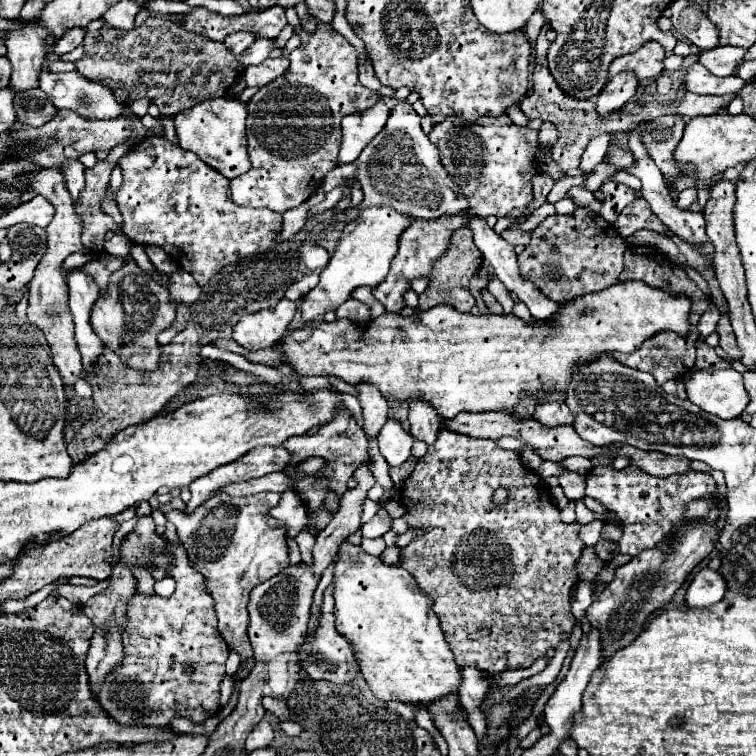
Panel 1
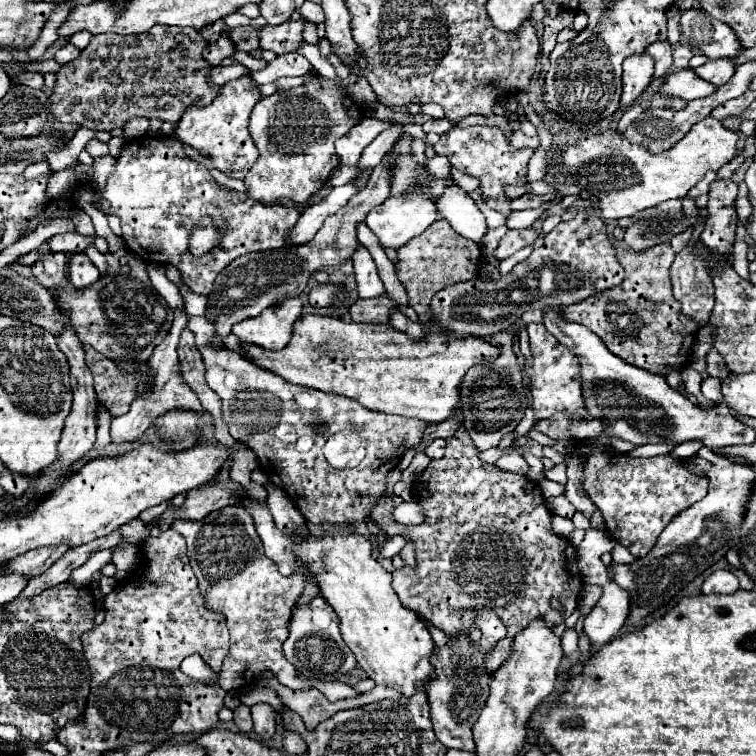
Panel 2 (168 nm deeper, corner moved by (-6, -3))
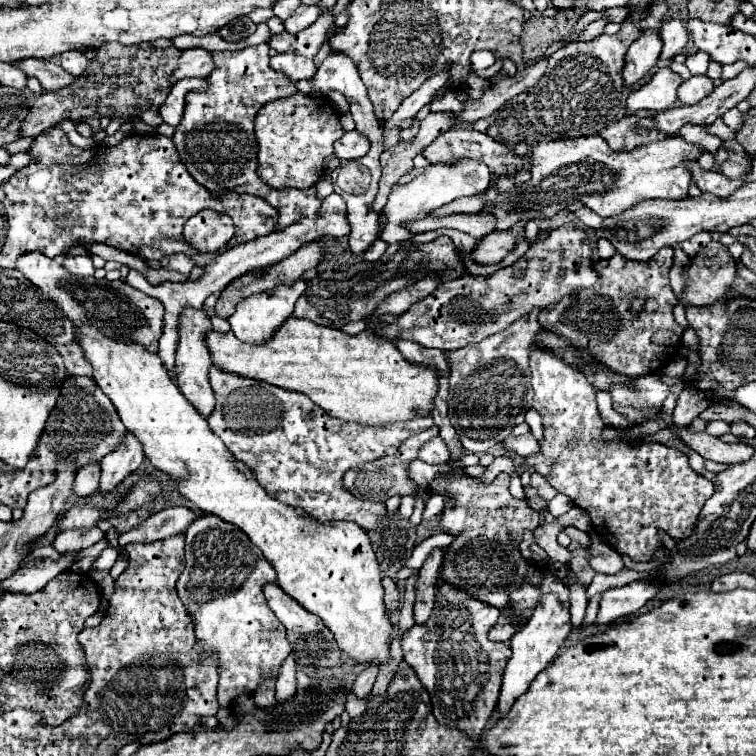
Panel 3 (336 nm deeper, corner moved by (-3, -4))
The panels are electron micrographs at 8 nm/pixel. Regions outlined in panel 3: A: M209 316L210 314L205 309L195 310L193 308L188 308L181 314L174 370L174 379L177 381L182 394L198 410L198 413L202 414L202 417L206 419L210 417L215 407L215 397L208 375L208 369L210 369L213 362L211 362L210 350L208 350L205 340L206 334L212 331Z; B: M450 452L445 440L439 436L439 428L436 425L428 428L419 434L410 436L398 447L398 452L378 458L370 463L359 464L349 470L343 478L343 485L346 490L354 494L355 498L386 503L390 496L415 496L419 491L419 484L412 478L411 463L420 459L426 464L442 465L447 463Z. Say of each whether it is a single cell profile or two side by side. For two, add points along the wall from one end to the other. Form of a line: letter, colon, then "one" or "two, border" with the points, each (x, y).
A: one
B: two, border (438, 435), (432, 437), (417, 452), (418, 458)

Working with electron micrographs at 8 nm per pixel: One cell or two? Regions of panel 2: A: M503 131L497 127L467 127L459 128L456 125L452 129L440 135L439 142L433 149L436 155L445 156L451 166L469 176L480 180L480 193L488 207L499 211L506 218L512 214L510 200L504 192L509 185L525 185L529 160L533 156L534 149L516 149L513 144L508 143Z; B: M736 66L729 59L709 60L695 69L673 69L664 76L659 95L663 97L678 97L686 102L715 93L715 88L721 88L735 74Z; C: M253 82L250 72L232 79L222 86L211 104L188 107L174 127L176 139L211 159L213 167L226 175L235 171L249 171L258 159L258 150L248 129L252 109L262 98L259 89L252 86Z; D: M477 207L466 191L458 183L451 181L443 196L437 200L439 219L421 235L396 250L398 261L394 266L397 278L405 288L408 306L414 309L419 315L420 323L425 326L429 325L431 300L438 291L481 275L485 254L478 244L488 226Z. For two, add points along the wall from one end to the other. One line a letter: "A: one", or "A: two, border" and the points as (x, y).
A: one
B: two, border (693, 69), (701, 79), (707, 80), (714, 88)
C: one
D: two, border (439, 219), (441, 217), (444, 218), (456, 232), (477, 244)

